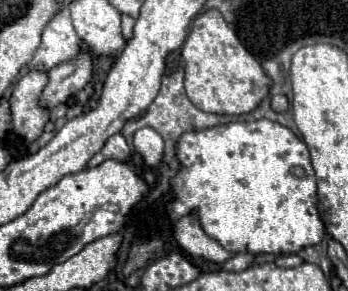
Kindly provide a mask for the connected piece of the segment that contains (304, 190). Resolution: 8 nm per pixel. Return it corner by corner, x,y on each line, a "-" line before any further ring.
231,122
225,126
213,126
205,130
187,130
175,144
175,156
181,164
179,172
169,180
173,200
165,204
171,230
179,218
195,212
201,228
207,236
215,238
225,250
239,254
297,254
305,246
319,244
325,226
317,210
317,186
315,182
303,182
303,176
295,176
295,168
303,168
307,178
313,178
307,146
289,128
271,122

